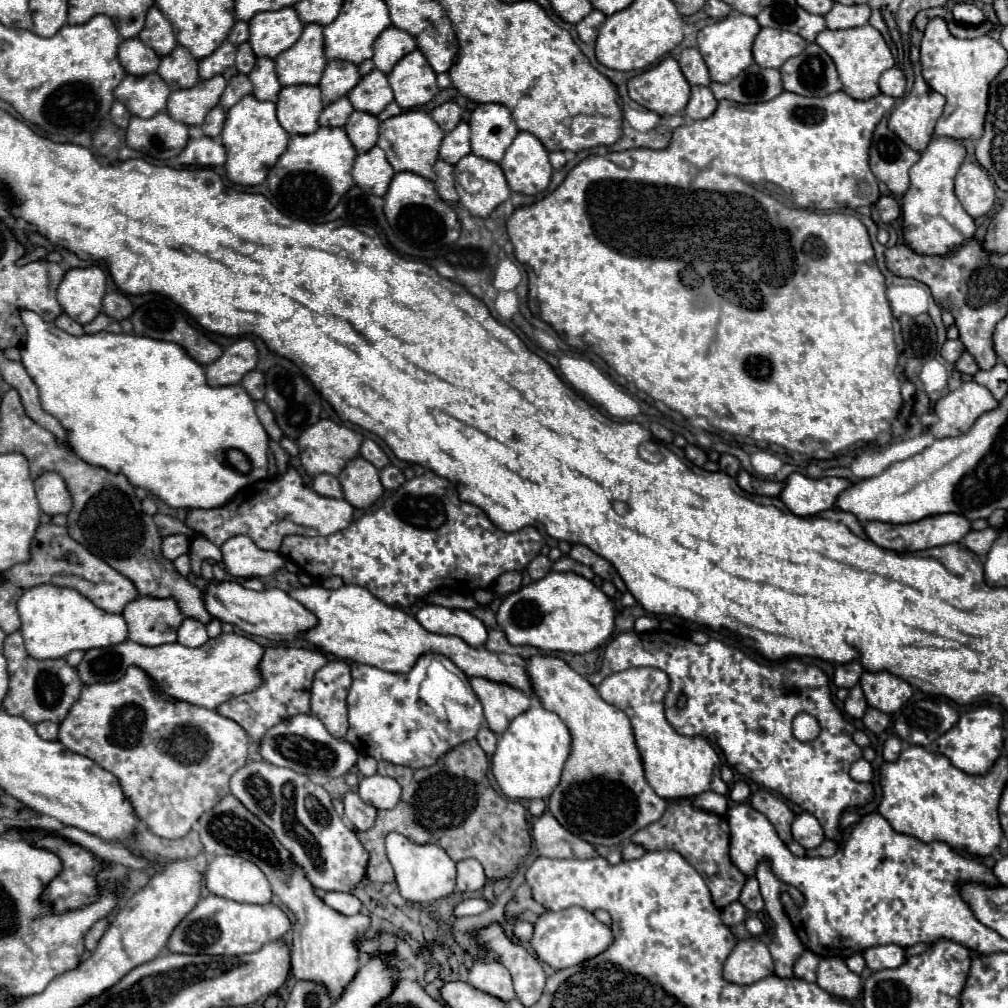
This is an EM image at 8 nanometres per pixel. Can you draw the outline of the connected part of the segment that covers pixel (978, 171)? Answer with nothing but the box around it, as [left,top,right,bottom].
[954,162,994,218]

